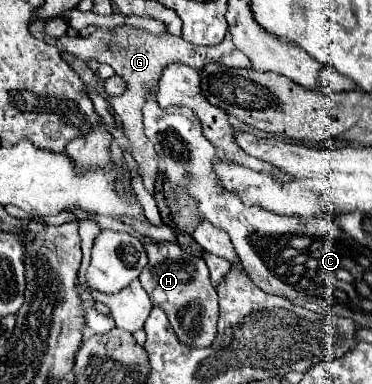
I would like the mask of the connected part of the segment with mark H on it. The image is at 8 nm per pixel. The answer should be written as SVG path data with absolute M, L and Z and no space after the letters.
M145 243L145 253L147 253L147 265L139 275L139 281L147 295L151 297L153 305L161 307L169 321L171 327L175 329L177 337L185 345L193 347L209 347L213 345L217 337L217 315L219 315L219 305L217 305L217 291L213 289L209 281L209 269L201 257L193 257L177 243Z

